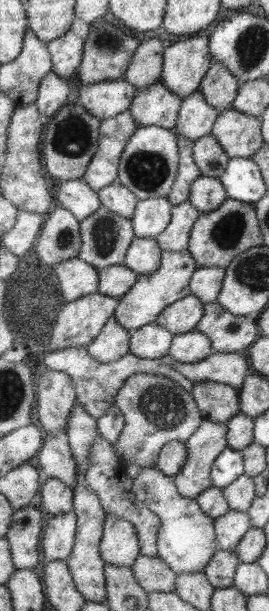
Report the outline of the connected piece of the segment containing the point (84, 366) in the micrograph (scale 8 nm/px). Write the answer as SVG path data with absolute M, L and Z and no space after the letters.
M88 346L67 348L59 351L54 350L45 355L44 364L51 370L67 372L69 376L72 376L73 382L76 385L78 401L88 414L97 420L107 414L109 407L116 404L116 394L124 386L125 381L129 380L130 376L136 374L160 374L161 376L168 376L171 380L177 381L177 384L180 384L189 392L192 392L196 385L189 378L183 376L176 368L163 365L163 359L141 359L139 356L129 353L119 361L101 363L97 361L97 358L89 354Z

